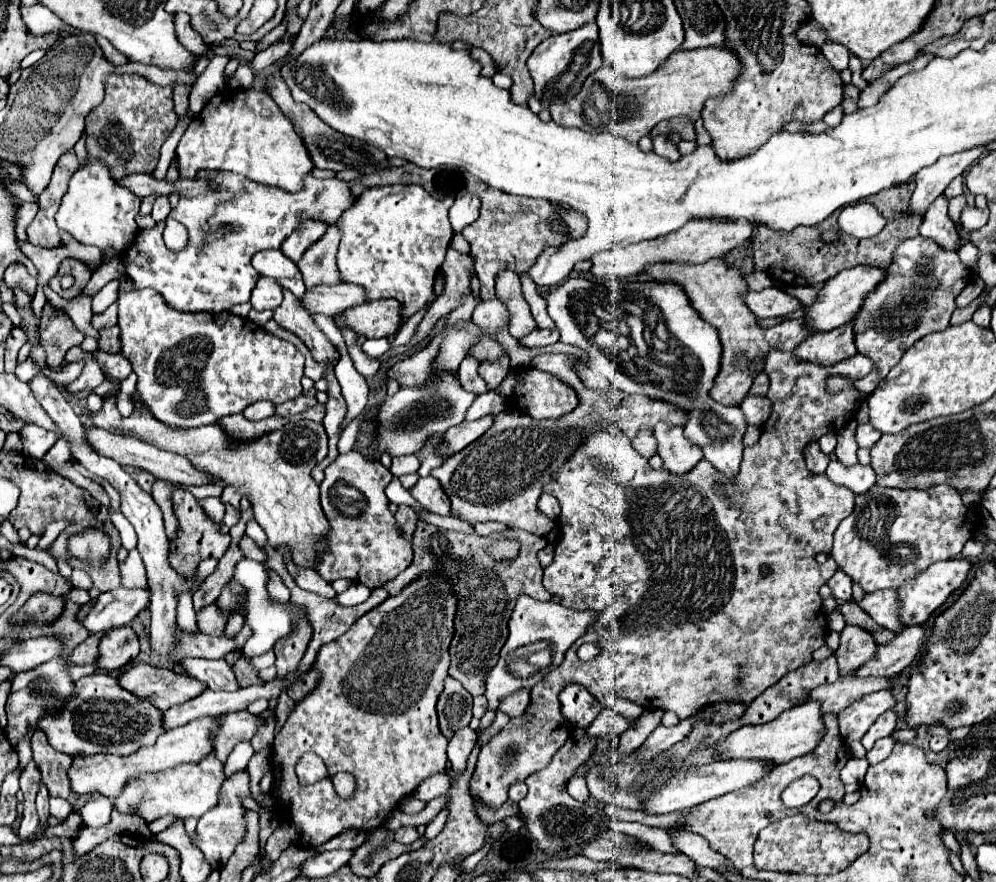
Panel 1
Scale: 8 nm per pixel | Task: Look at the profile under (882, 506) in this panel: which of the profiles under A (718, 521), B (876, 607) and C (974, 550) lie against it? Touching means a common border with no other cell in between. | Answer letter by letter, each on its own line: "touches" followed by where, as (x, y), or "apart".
A: touches (835, 531)
B: touches (879, 589)
C: touches (964, 544)

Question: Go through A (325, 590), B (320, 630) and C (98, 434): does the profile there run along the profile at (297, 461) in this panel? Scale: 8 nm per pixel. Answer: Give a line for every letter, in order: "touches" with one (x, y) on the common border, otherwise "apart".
A: touches (298, 566)
B: touches (271, 547)
C: touches (154, 446)

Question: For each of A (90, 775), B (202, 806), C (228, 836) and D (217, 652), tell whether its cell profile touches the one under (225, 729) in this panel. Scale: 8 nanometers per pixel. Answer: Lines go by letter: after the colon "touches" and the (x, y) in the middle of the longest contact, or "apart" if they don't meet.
A: touches (213, 733)
B: touches (217, 759)
C: touches (240, 742)
D: apart

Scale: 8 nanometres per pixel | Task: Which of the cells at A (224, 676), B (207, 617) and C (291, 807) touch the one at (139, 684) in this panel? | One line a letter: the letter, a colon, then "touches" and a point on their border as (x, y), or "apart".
A: touches (195, 678)
B: apart
C: apart

